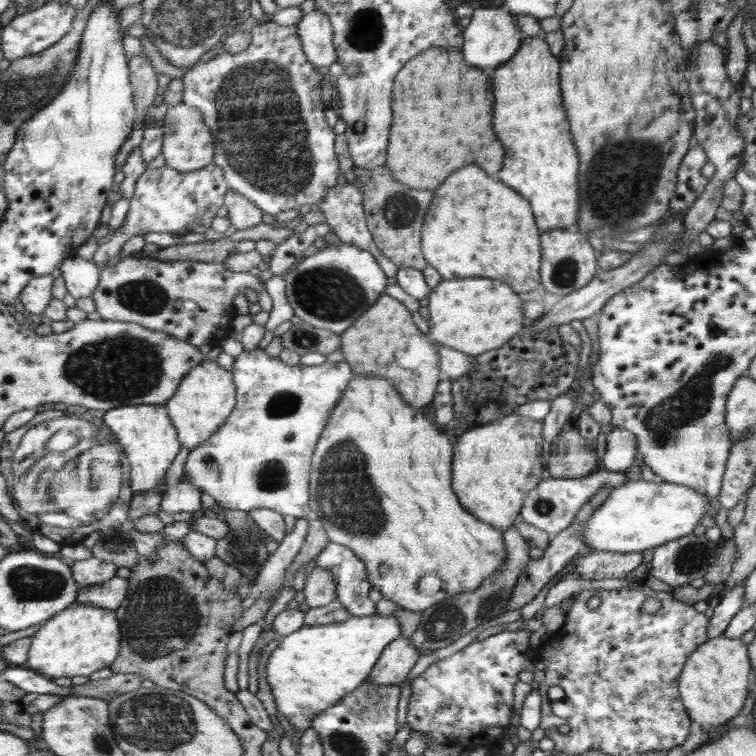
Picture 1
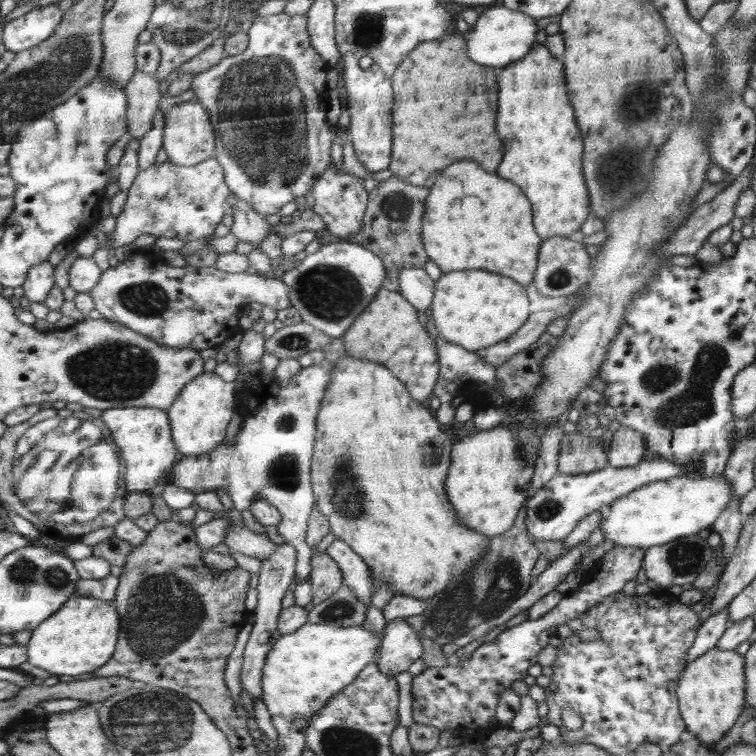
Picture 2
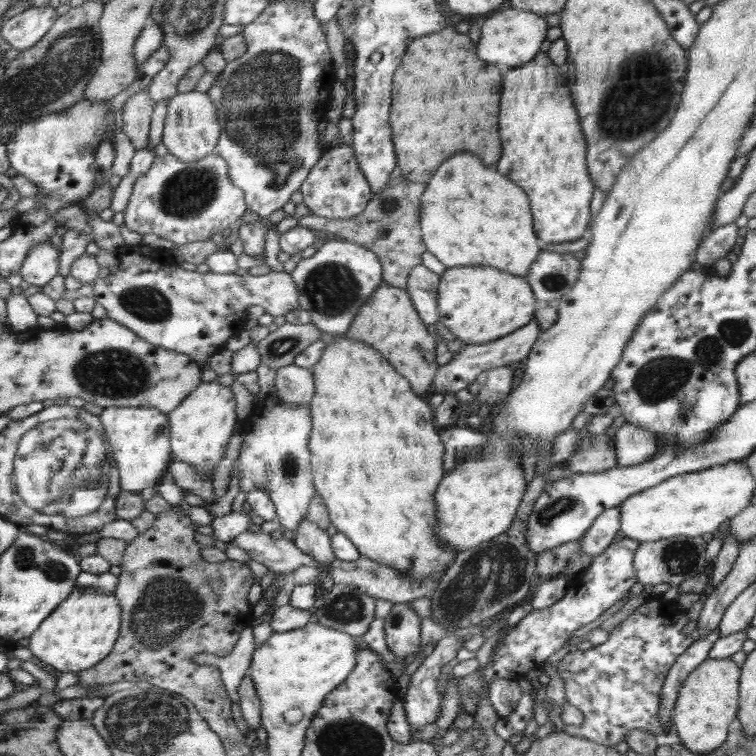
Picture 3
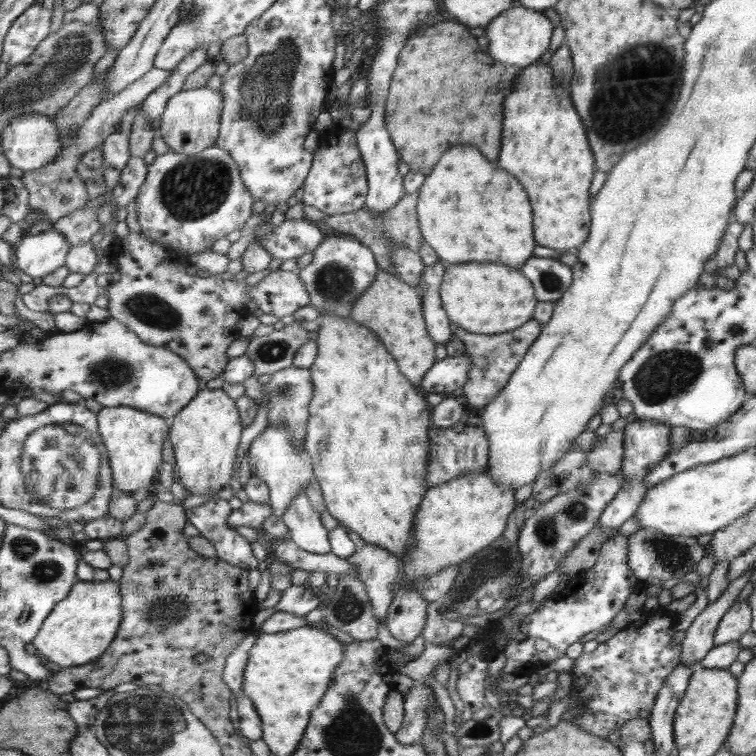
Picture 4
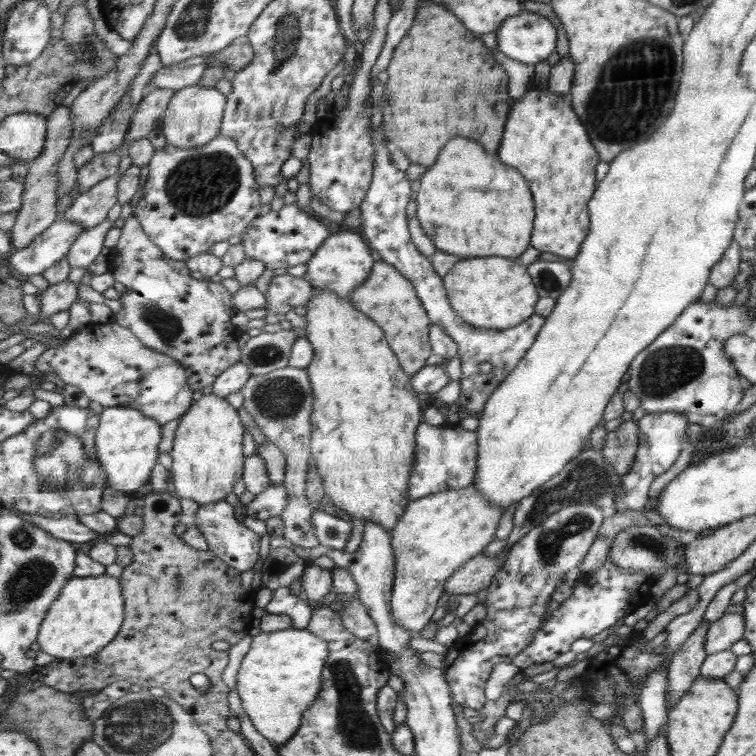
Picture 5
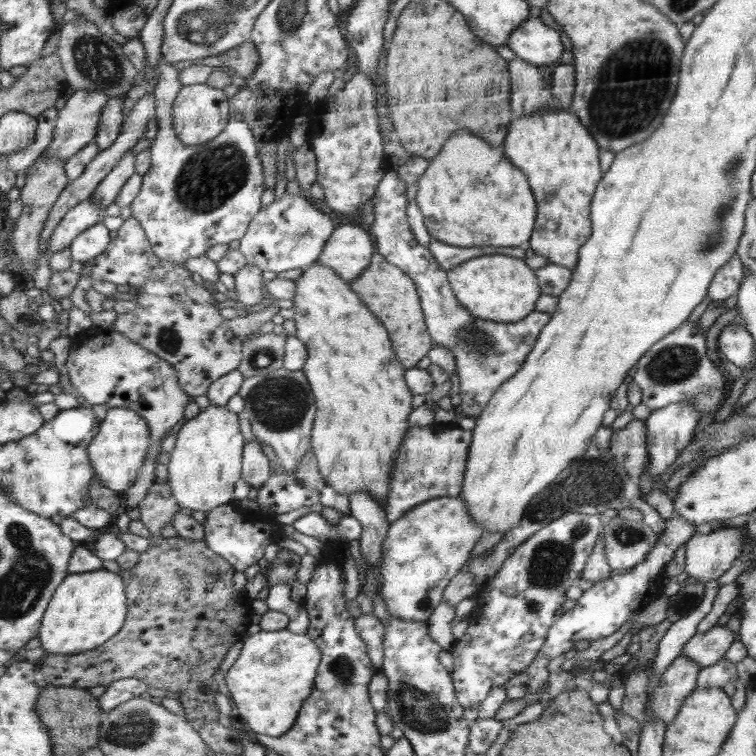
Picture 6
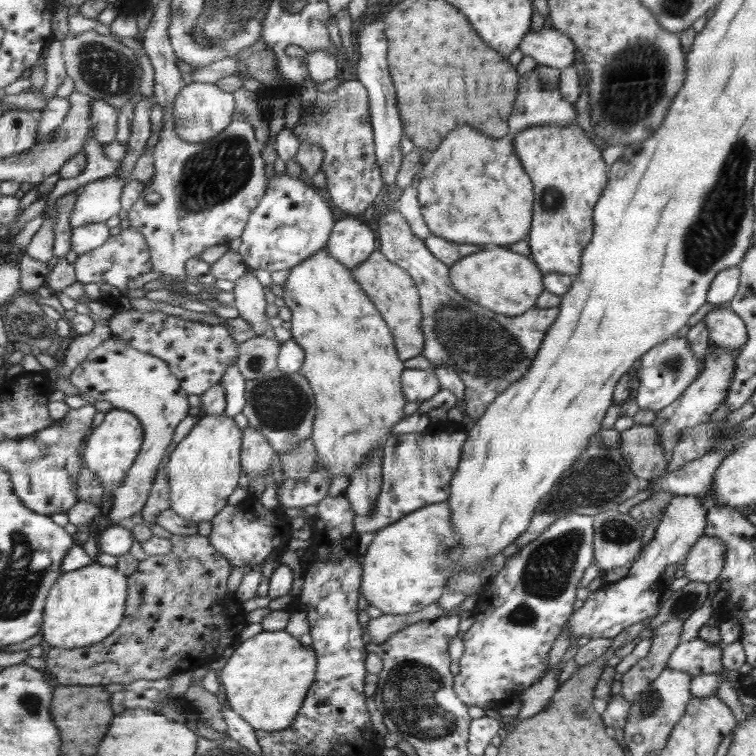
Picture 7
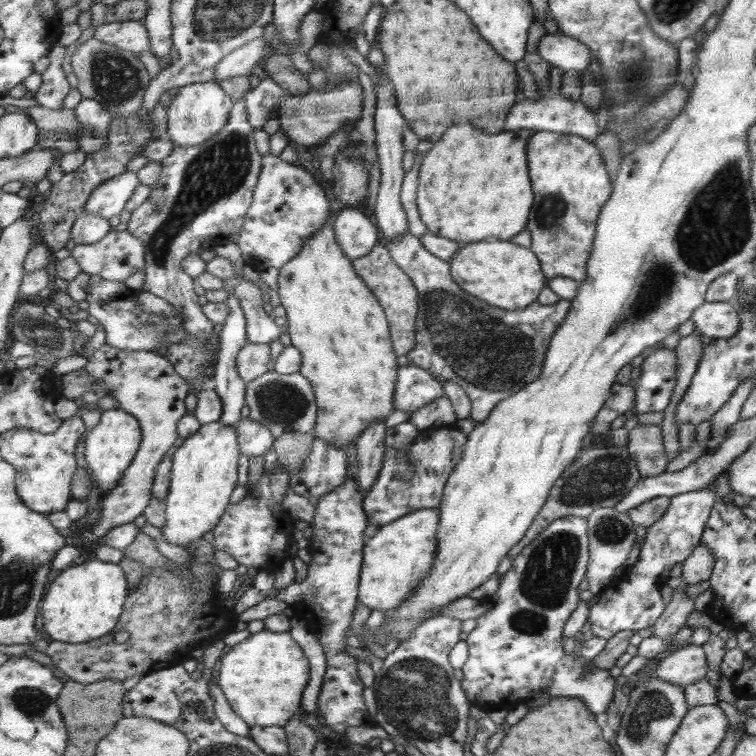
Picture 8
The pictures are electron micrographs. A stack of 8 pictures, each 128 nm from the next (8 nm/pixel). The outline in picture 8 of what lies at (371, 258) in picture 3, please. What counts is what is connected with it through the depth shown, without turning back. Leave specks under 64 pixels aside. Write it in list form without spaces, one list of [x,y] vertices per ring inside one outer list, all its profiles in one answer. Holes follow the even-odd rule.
[[[346,207],[335,219],[335,236],[350,260],[365,257],[377,246],[378,230],[360,208]]]

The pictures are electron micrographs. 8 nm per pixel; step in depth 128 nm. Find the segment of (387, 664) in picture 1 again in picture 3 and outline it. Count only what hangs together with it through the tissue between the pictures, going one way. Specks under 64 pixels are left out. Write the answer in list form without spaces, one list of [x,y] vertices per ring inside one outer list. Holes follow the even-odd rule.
[[[393,603],[384,618],[384,634],[388,649],[402,660],[408,654],[417,654],[420,645],[422,619],[410,603]]]

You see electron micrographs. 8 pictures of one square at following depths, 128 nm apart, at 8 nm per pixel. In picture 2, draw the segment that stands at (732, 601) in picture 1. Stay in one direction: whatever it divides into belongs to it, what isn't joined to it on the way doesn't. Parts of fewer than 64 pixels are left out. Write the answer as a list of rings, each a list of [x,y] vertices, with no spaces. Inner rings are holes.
[[[722,609],[702,623],[697,633],[697,640],[694,641],[693,648],[690,648],[689,656],[687,656],[687,666],[696,658],[708,653],[717,646],[717,642],[721,640],[721,636],[728,628],[730,612]]]

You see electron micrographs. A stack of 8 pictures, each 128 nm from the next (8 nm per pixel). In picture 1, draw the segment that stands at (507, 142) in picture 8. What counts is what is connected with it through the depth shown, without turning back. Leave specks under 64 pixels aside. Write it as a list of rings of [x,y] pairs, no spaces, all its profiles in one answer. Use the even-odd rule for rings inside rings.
[[[464,166],[462,170],[456,170],[454,174],[450,174],[450,178],[446,180],[446,186],[438,186],[438,190],[434,190],[434,198],[431,199],[430,207],[424,216],[424,223],[421,229],[421,251],[429,266],[437,269],[437,272],[446,280],[469,278],[469,277],[488,277],[497,279],[503,283],[508,283],[518,294],[536,289],[541,284],[541,262],[544,260],[541,254],[541,238],[536,224],[534,224],[534,214],[530,210],[530,202],[524,200],[524,196],[520,196],[516,190],[512,190],[510,186],[502,184],[502,182],[494,182],[482,168],[478,166]]]

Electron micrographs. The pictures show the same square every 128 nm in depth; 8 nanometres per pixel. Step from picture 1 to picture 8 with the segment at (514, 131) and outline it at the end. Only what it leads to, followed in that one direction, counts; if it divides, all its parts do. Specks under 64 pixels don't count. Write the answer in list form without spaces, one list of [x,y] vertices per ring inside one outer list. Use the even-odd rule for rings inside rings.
[[[535,131],[529,139],[530,180],[532,180],[534,214],[530,214],[532,246],[537,258],[541,260],[541,270],[550,280],[557,277],[572,278],[582,282],[587,276],[587,263],[593,248],[597,221],[602,208],[612,195],[612,184],[606,172],[606,166],[600,158],[598,148],[589,139],[581,135],[548,131]]]

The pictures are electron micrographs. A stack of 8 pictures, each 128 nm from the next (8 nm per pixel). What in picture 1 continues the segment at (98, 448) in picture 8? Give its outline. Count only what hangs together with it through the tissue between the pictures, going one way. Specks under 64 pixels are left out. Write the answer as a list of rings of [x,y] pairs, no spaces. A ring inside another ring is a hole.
[[[130,405],[108,411],[106,424],[112,428],[119,442],[124,447],[124,453],[129,457],[133,474],[132,489],[135,493],[160,490],[165,488],[168,470],[172,468],[176,456],[182,452],[181,435],[174,424],[169,407],[164,405]]]

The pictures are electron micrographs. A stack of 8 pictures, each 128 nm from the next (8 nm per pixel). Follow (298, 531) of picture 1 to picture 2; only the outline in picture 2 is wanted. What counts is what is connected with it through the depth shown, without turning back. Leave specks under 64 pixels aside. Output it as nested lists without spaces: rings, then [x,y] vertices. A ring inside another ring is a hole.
[[[283,541],[278,545],[278,550],[274,554],[268,556],[266,560],[262,560],[262,567],[258,573],[258,585],[256,587],[256,590],[258,590],[258,602],[254,610],[255,616],[252,619],[254,625],[251,628],[249,639],[243,650],[240,676],[242,689],[248,692],[248,696],[252,698],[252,701],[261,698],[263,692],[261,688],[262,667],[264,667],[268,651],[270,651],[281,635],[281,632],[277,629],[277,620],[280,611],[283,609],[281,606],[282,598],[288,592],[288,586],[292,584],[295,576],[296,562],[297,556],[294,546]]]

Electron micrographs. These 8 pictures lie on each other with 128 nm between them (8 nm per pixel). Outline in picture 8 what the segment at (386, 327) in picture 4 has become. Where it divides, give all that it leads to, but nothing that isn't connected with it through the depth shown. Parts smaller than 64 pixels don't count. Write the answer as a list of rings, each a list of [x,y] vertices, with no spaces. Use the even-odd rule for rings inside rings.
[[[385,244],[374,246],[372,252],[352,262],[355,272],[368,285],[384,309],[390,328],[390,338],[393,340],[394,353],[397,356],[411,354],[415,346],[415,324],[419,301],[418,292],[410,282],[409,276],[406,276],[405,272],[393,262],[392,255]]]

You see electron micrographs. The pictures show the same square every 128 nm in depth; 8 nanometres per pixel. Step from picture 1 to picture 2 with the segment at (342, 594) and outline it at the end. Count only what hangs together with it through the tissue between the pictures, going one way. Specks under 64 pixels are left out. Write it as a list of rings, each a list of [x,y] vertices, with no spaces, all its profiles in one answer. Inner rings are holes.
[[[334,539],[332,544],[328,546],[326,553],[340,567],[343,576],[342,585],[352,587],[354,593],[358,595],[358,599],[368,605],[361,626],[374,630],[374,634],[382,634],[387,623],[386,617],[384,617],[384,613],[380,609],[371,604],[373,587],[367,564],[359,554],[356,554],[350,548],[350,545],[340,539]]]

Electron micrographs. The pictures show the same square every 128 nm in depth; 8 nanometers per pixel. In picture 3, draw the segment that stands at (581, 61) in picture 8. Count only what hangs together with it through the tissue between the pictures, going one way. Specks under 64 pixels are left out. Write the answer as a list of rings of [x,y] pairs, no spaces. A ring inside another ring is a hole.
[[[514,7],[496,11],[489,15],[481,26],[482,38],[478,41],[478,54],[482,54],[482,60],[486,62],[502,65],[502,70],[514,69],[532,61],[541,52],[540,47],[546,40],[548,29],[542,15]]]

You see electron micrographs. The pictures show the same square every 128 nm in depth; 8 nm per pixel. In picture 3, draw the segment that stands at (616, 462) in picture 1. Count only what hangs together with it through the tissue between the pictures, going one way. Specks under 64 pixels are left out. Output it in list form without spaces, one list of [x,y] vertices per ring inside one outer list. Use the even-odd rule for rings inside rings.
[[[628,422],[616,430],[613,440],[617,465],[621,467],[641,465],[652,460],[660,443],[660,438],[654,431]]]

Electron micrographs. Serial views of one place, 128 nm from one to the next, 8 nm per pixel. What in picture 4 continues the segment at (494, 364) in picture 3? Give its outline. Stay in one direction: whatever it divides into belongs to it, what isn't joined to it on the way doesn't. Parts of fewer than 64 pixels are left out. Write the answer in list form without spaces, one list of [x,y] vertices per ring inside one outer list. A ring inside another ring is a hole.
[[[465,353],[441,359],[425,374],[419,388],[428,395],[451,396],[455,389],[462,388],[469,380],[471,361]]]

